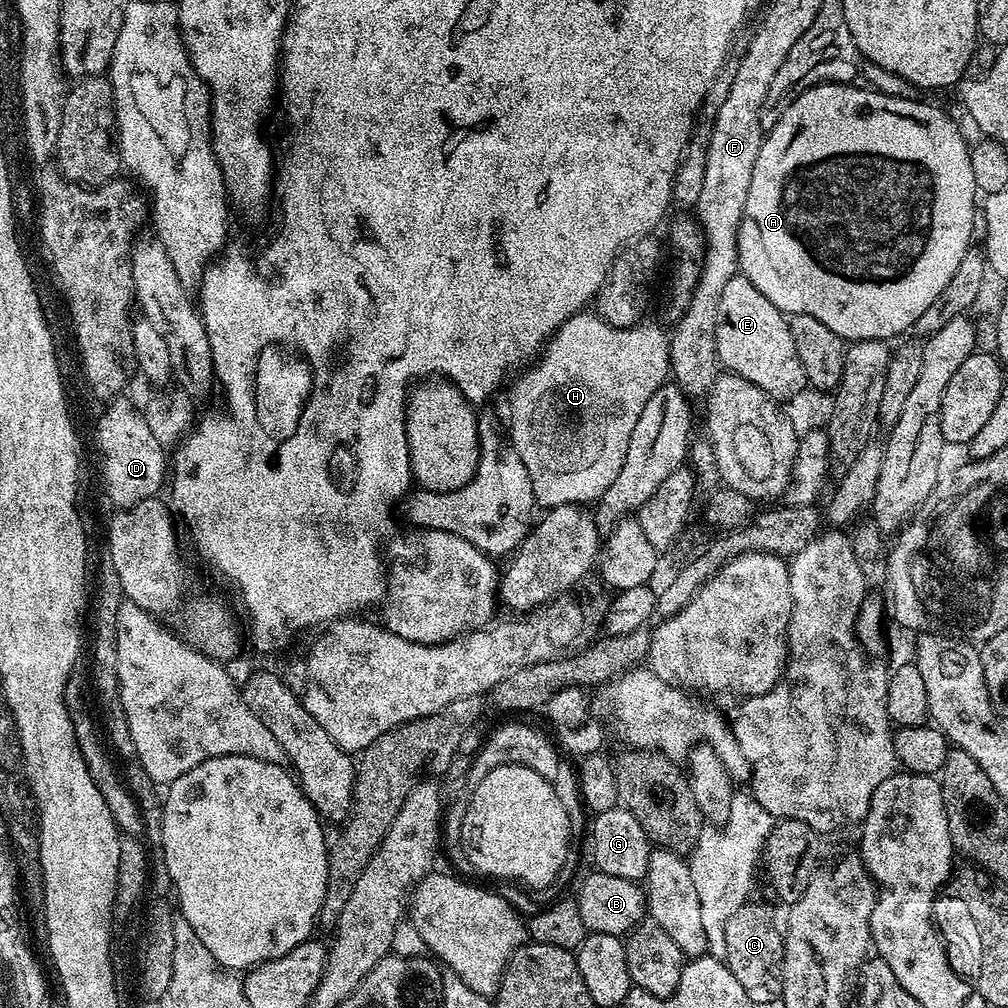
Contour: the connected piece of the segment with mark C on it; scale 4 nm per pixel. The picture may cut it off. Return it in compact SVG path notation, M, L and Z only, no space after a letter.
M751 903L743 904L726 922L726 970L738 978L742 990L754 1002L774 1002L784 995L784 938L781 929L772 921L772 912L762 906L754 908Z

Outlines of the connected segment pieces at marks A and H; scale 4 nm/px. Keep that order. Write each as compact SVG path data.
M819 84L816 88L806 90L791 106L780 113L776 125L767 129L758 150L758 162L754 162L754 178L750 178L750 194L746 198L746 210L738 230L738 246L736 249L740 259L739 271L746 278L750 278L750 282L754 282L754 286L758 286L758 290L762 290L762 294L766 294L766 298L770 298L770 302L774 302L774 306L778 306L780 312L792 316L810 314L810 318L818 318L818 322L830 326L830 330L834 330L834 334L838 334L841 340L845 342L855 342L857 340L883 340L888 342L891 341L891 336L896 336L899 332L906 331L907 328L911 329L916 320L922 318L922 314L926 314L926 310L934 302L934 298L938 298L938 294L942 294L942 289L948 285L950 278L954 278L954 270L958 270L958 262L962 262L962 258L973 247L972 236L974 237L978 215L978 191L971 170L970 146L963 140L955 119L951 115L948 114L947 116L942 109L935 108L932 104L922 104L923 102L919 99L904 101L902 98L888 97L886 94L869 90L864 86L856 87L852 84Z
M595 311L575 312L544 345L535 363L528 366L533 366L533 368L525 367L523 369L525 372L513 382L512 393L508 396L508 420L512 423L510 439L514 450L518 450L518 458L522 458L522 466L526 466L526 474L530 474L534 498L541 509L547 510L567 504L591 505L600 499L603 492L610 486L610 482L614 482L614 478L618 478L618 470L622 470L622 462L626 462L626 446L630 446L630 434L634 431L635 424L638 423L638 417L642 415L642 409L645 408L646 402L650 402L650 394L654 394L654 390L663 386L670 376L669 333L663 332L656 324L648 323L641 322L631 324L628 328L615 328L596 315Z

